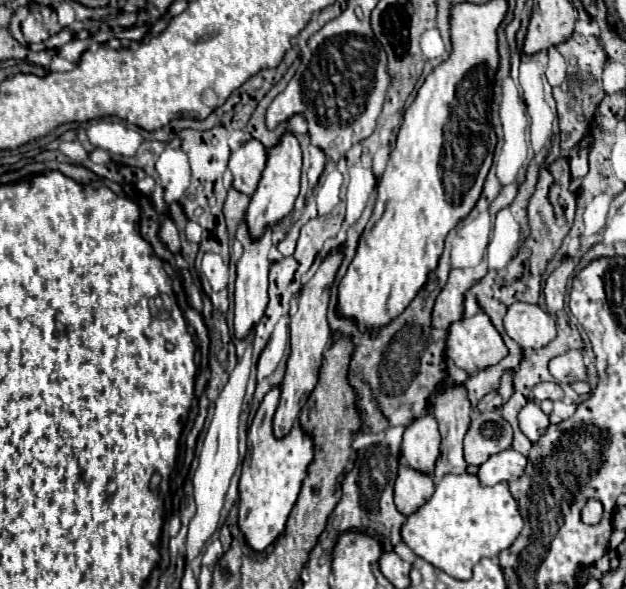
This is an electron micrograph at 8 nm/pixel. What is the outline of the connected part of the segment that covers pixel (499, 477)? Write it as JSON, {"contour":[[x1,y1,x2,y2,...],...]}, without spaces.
{"contour":[[505,449,505,451,489,457,489,461,479,467,479,479,485,485,515,481,523,475,525,465,527,465,525,455,517,453,515,449]]}

